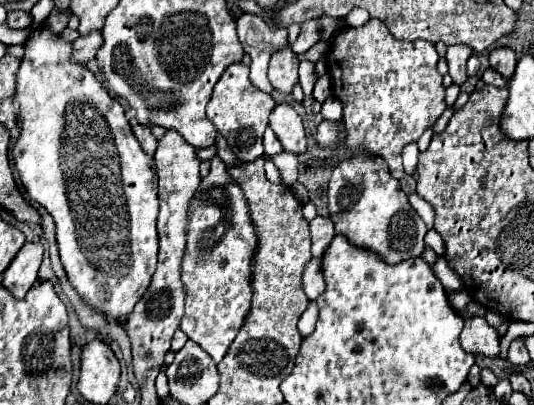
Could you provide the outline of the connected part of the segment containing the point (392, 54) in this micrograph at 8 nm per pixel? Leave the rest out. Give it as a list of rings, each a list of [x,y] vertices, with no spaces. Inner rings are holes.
[[[369,19],[361,27],[341,27],[329,41],[327,51],[327,67],[329,77],[333,83],[333,95],[343,105],[343,117],[341,121],[323,121],[317,127],[317,147],[321,149],[365,149],[373,155],[379,155],[387,161],[389,171],[395,179],[401,179],[405,175],[401,165],[401,151],[405,145],[417,141],[421,133],[439,119],[439,115],[445,111],[445,87],[443,77],[437,71],[439,55],[435,51],[435,45],[425,39],[415,41],[397,41],[381,23],[379,19]]]

